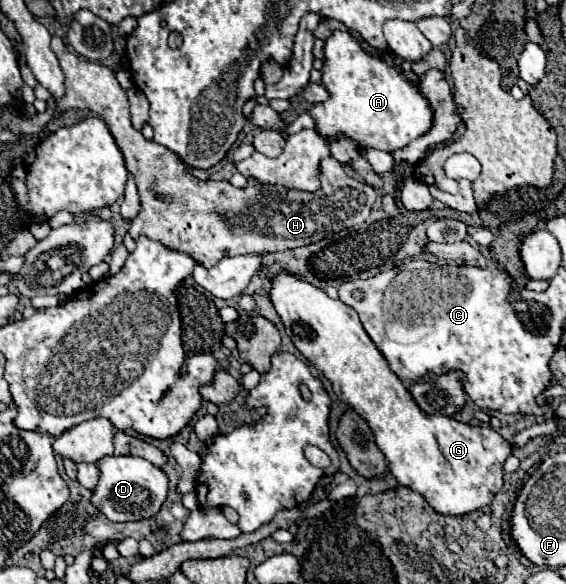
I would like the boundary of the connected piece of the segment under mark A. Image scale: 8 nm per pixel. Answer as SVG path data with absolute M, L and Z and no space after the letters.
M331 30L323 54L321 86L329 92L329 98L307 110L315 120L315 132L319 136L327 140L345 136L353 140L359 150L375 148L395 152L433 128L433 108L419 86L407 80L403 70L397 68L403 64L397 54L365 50L361 42L345 30Z

